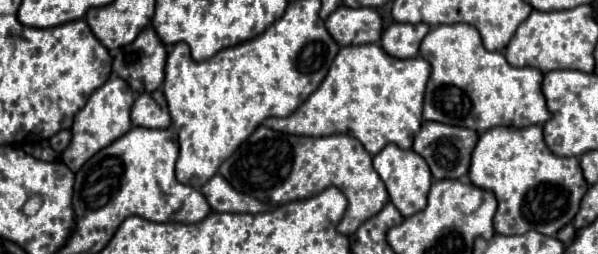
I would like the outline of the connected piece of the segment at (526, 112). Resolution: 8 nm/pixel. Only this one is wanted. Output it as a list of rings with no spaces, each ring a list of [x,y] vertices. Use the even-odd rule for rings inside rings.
[[[440,24],[430,28],[426,38],[420,44],[420,56],[430,62],[432,72],[426,84],[424,96],[424,120],[442,122],[448,126],[462,126],[482,134],[488,128],[506,126],[506,128],[526,128],[534,124],[544,124],[550,120],[540,82],[542,72],[536,68],[514,68],[506,62],[502,52],[488,52],[482,46],[480,34],[470,24]]]

